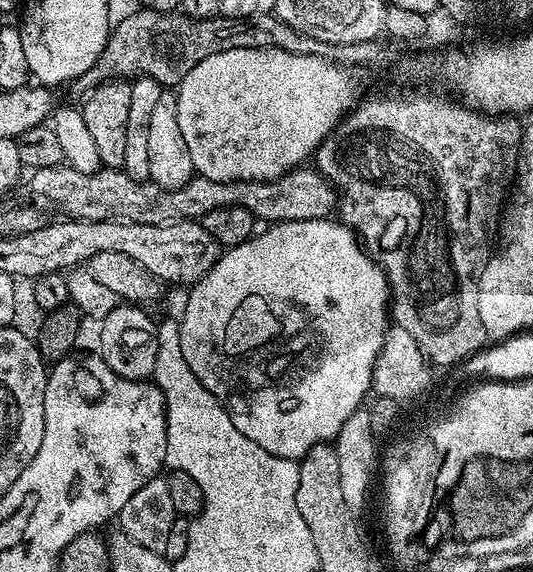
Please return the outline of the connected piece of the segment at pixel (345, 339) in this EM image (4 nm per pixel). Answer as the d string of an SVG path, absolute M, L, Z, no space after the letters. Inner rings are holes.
M338 219L280 220L264 228L267 228L264 232L263 229L256 231L245 242L226 249L220 255L219 261L188 291L190 294L179 320L182 354L194 375L197 372L235 372L235 384L243 380L243 388L251 388L251 408L247 408L247 416L235 416L232 420L233 426L237 426L237 430L241 430L245 438L257 442L261 450L269 450L269 454L298 462L313 446L334 441L341 426L349 422L349 414L364 407L372 391L373 366L377 362L377 354L381 350L383 339L387 337L389 327L387 275L368 256L359 237Z

